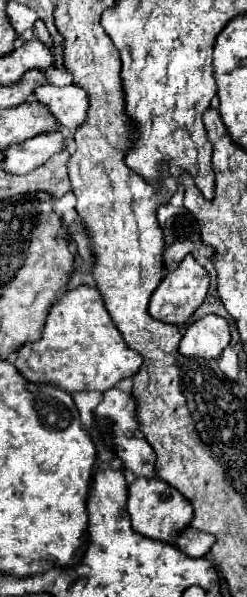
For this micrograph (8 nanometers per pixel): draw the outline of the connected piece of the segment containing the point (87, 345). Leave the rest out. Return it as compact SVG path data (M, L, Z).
M76 287L62 295L48 313L42 337L26 343L16 351L16 369L26 377L42 383L54 383L66 391L106 391L116 381L134 375L142 357L128 349L120 331L112 323L102 295L96 287Z

